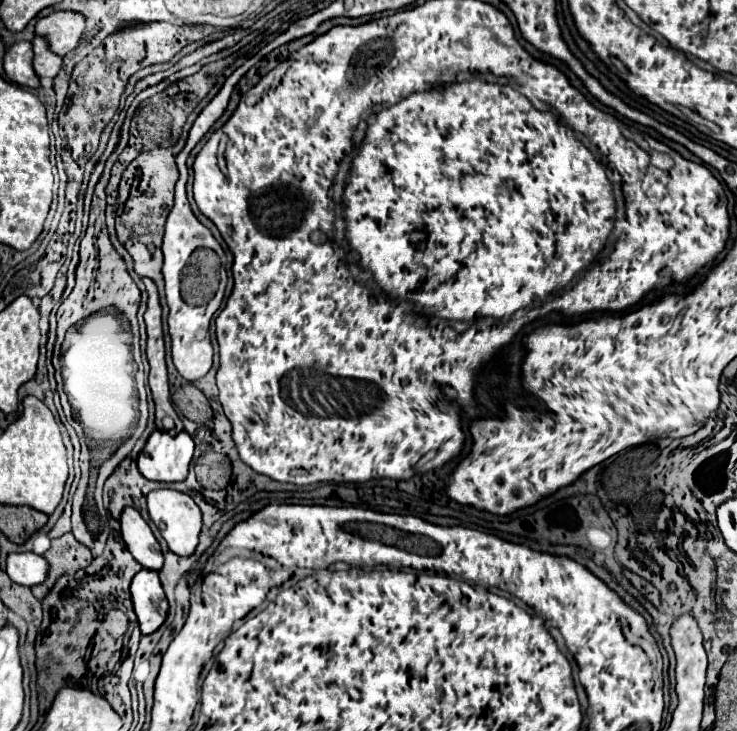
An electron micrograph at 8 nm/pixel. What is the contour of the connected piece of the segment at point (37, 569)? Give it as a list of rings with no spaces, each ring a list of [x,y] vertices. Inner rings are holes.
[[[9,553],[7,575],[25,587],[39,585],[47,577],[47,561],[35,553]]]

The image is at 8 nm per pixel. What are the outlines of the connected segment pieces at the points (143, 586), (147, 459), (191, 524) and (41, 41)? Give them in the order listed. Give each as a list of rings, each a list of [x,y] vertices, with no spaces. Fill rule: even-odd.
[[[141,569],[133,577],[131,601],[133,601],[143,635],[157,631],[167,619],[167,597],[157,571]]]
[[[153,429],[137,457],[139,471],[151,481],[183,481],[193,459],[193,439],[187,431],[169,435]]]
[[[155,489],[147,495],[147,507],[171,551],[191,555],[201,533],[201,509],[193,497],[177,489]]]
[[[35,35],[33,39],[33,51],[35,51],[35,59],[33,59],[33,67],[37,71],[39,77],[55,77],[61,69],[61,57],[57,53],[51,51],[47,37]]]

